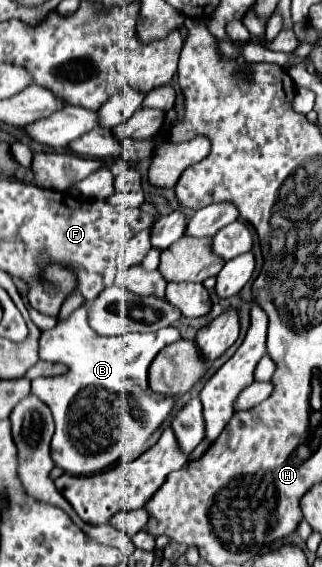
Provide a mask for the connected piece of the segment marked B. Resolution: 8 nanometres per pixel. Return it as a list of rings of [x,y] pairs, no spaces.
[[[84,305],[66,321],[42,333],[40,359],[68,367],[64,375],[32,379],[32,393],[46,401],[56,421],[54,443],[50,443],[50,455],[56,467],[62,467],[70,475],[92,475],[122,459],[136,459],[146,451],[148,437],[174,407],[174,397],[150,391],[148,367],[158,351],[178,337],[180,333],[174,327],[152,333],[100,337],[88,325]]]

